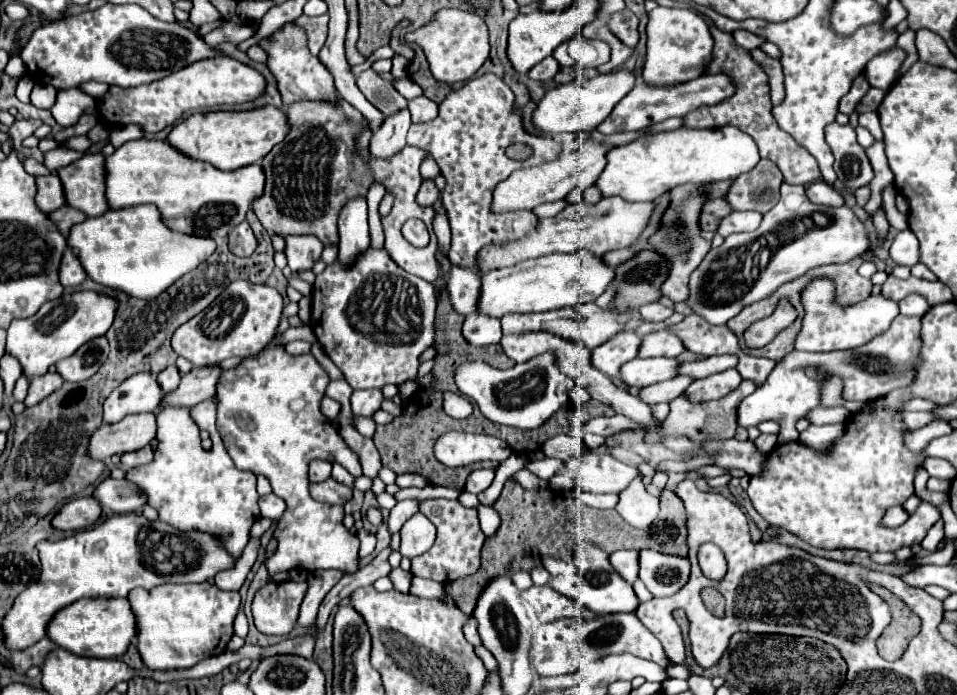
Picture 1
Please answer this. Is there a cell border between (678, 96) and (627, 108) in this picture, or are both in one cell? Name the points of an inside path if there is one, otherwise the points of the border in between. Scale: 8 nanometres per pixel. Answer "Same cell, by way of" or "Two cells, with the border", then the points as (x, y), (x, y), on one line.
Same cell, by way of (667, 94)

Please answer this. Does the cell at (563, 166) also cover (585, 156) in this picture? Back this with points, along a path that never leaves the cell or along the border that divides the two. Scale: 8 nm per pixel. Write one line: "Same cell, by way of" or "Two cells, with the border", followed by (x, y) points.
Same cell, by way of (572, 168)

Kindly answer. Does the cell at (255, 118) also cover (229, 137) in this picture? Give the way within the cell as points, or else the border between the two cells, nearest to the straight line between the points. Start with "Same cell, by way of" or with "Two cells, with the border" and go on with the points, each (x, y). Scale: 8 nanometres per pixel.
Same cell, by way of (238, 128)

